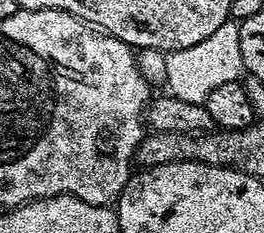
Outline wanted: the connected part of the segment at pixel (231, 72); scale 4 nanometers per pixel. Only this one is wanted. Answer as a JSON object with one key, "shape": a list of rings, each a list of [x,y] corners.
{"shape":[[[227,22],[216,26],[213,34],[208,34],[204,42],[196,42],[196,46],[188,46],[184,50],[165,53],[166,78],[169,95],[184,98],[189,104],[205,104],[208,94],[219,86],[238,80],[243,75],[242,55],[240,54],[240,30],[238,24]]]}

